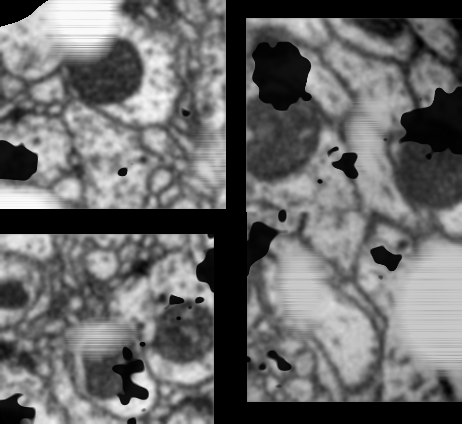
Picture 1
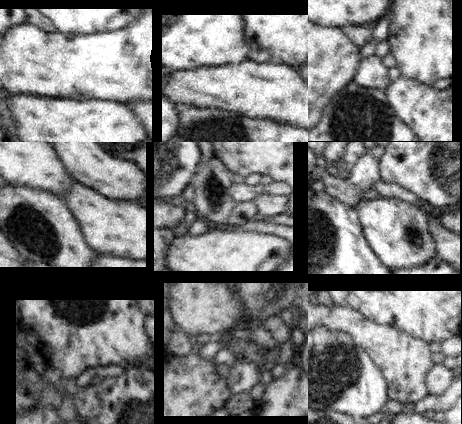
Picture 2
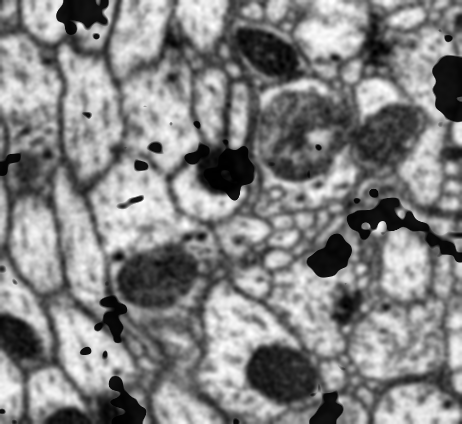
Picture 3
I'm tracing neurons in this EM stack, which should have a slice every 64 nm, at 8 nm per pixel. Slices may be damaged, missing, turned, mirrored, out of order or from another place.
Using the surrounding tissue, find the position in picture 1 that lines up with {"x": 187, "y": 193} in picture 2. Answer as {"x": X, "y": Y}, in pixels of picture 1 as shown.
{"x": 266, "y": 323}

